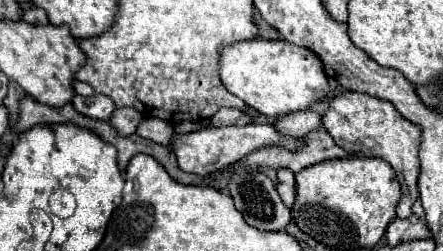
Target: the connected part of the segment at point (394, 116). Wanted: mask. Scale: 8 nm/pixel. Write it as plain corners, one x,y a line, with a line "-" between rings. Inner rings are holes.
344,91
328,101
328,109
322,115
322,125
330,133
336,145
346,151
358,151
364,157
382,157
392,165
396,177
402,185
402,199
396,207
396,217
410,217
412,203
418,199
416,179
420,173
418,167
418,147
420,147
420,127
402,117
390,101
366,93

